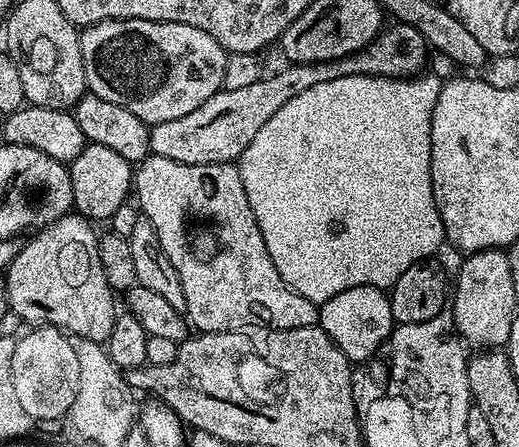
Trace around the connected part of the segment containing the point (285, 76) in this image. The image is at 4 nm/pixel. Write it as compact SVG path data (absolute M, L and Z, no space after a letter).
M394 23L394 26L383 28L382 32L369 41L360 51L347 57L332 59L322 63L287 64L287 69L279 73L264 75L249 87L235 89L221 88L212 99L204 99L196 111L180 115L180 119L168 119L168 123L156 123L150 126L150 153L155 157L176 159L176 163L189 165L225 165L237 162L243 151L256 139L260 127L288 103L300 91L328 83L328 79L340 79L348 75L363 73L369 77L383 79L413 79L423 72L422 56L428 53L424 35L416 27Z

